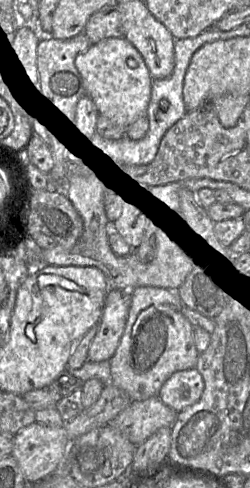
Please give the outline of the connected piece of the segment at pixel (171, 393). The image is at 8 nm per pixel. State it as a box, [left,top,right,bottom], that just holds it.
[158,368,205,413]

